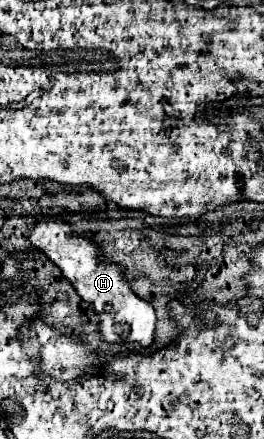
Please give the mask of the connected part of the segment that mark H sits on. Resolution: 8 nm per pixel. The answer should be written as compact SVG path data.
M38 218L36 226L30 230L30 242L42 250L70 280L76 288L78 296L92 304L92 310L98 314L98 332L100 338L108 344L126 342L132 332L132 342L142 348L152 348L154 344L154 330L156 330L156 314L154 308L138 298L130 286L124 270L114 262L100 262L98 246L88 238L78 238L72 234L70 226L62 222L62 218Z

